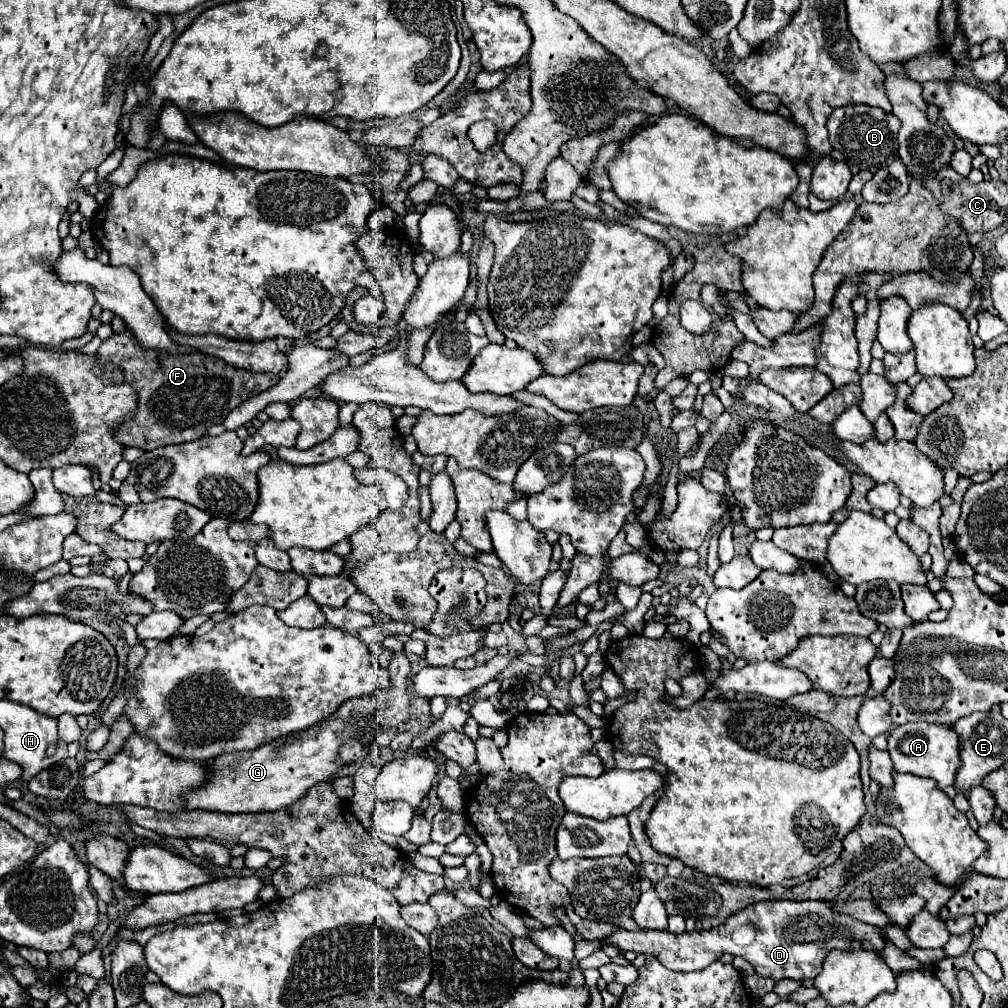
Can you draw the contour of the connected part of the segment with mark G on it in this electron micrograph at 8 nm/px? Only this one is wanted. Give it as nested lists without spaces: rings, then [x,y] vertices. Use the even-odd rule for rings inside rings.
[[[396,652],[388,665],[390,673],[390,688],[378,688],[376,692],[372,692],[370,696],[362,696],[362,698],[352,698],[348,702],[344,702],[336,712],[332,712],[328,718],[324,718],[320,724],[306,728],[304,732],[296,732],[292,736],[280,736],[276,740],[272,740],[272,744],[262,744],[260,748],[252,750],[252,752],[232,752],[232,754],[224,754],[218,756],[212,764],[214,774],[210,778],[210,782],[204,788],[192,790],[186,796],[186,806],[188,810],[194,808],[202,808],[202,810],[214,810],[214,812],[276,812],[278,808],[286,808],[292,806],[296,800],[304,798],[308,794],[308,788],[312,788],[318,782],[328,782],[330,778],[334,778],[334,774],[342,768],[342,760],[340,760],[340,748],[352,738],[360,738],[366,730],[374,730],[374,734],[378,736],[384,730],[390,728],[398,728],[398,724],[406,722],[410,716],[410,662],[406,660],[406,656],[402,652]]]

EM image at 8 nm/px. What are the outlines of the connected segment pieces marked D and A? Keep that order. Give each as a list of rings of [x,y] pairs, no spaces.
[[[764,900],[750,904],[748,908],[732,914],[722,926],[704,932],[672,934],[668,930],[618,930],[608,936],[608,942],[618,946],[622,952],[632,950],[636,954],[654,954],[660,964],[670,970],[702,970],[724,952],[742,956],[752,964],[756,974],[772,980],[804,980],[814,978],[822,970],[822,962],[830,950],[874,950],[880,954],[886,946],[882,928],[852,920],[832,908],[830,902],[822,900]]]
[[[908,722],[896,726],[888,740],[888,752],[894,762],[896,772],[908,772],[914,776],[932,778],[944,790],[956,780],[960,768],[960,736],[948,724],[930,724],[930,722]]]

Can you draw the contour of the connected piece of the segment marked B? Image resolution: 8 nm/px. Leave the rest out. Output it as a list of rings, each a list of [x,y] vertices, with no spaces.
[[[854,104],[854,106],[842,106],[836,108],[828,122],[828,140],[830,144],[846,156],[850,164],[856,164],[860,170],[882,170],[886,168],[886,160],[896,156],[896,136],[900,130],[900,120],[894,114],[886,114],[880,108]]]

